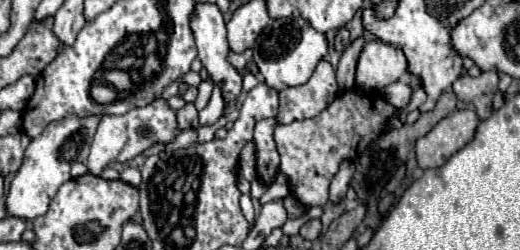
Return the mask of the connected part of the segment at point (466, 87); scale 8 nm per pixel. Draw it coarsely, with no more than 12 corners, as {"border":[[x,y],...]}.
{"border":[[461,75],[453,83],[459,101],[471,103],[479,119],[493,113],[499,77]]}

